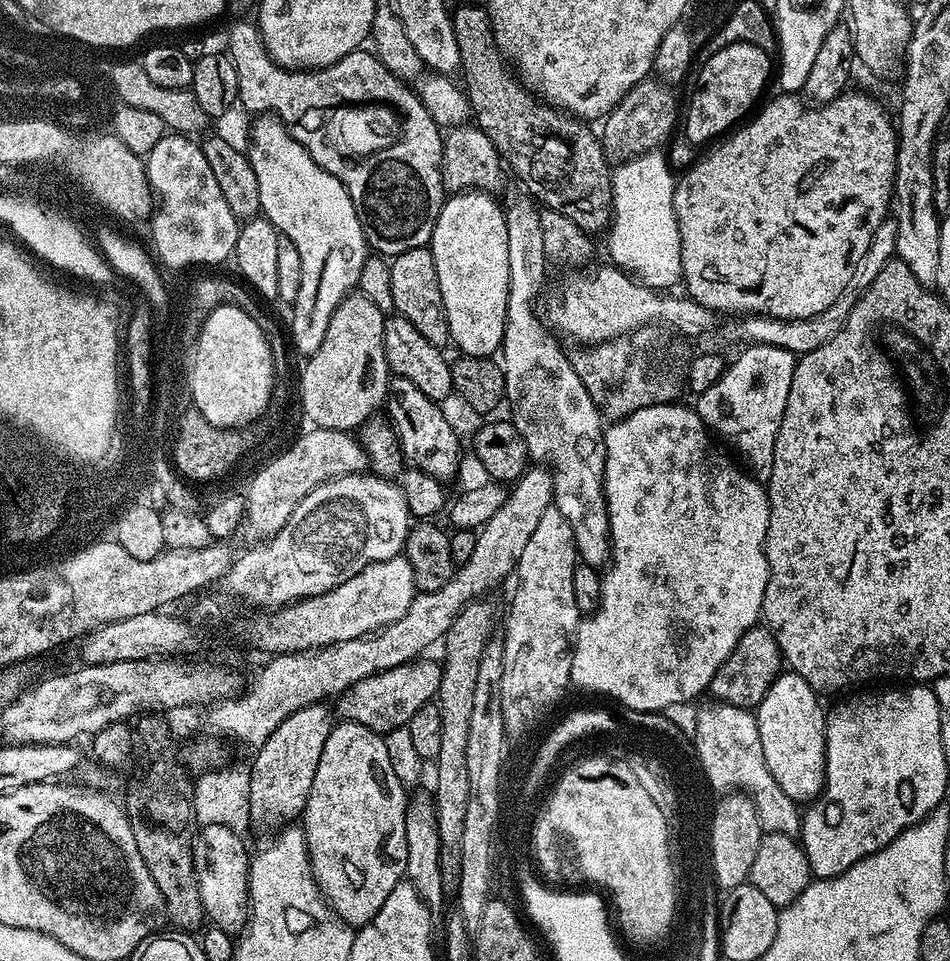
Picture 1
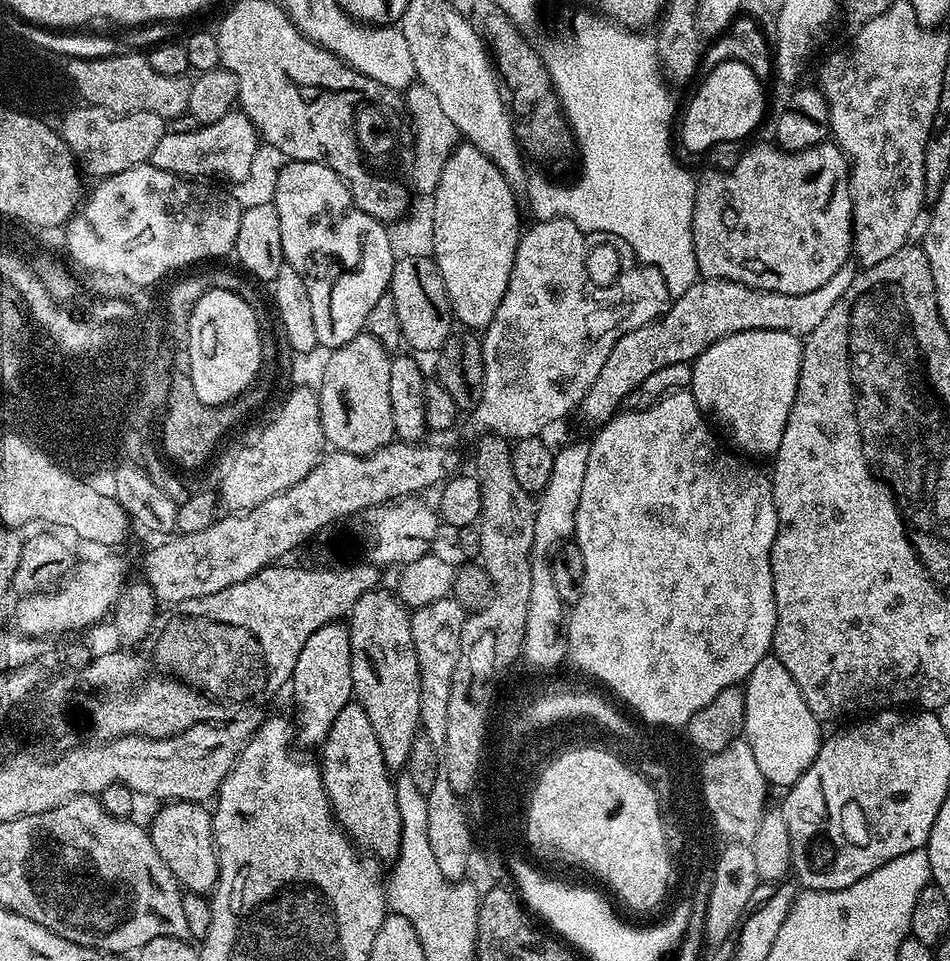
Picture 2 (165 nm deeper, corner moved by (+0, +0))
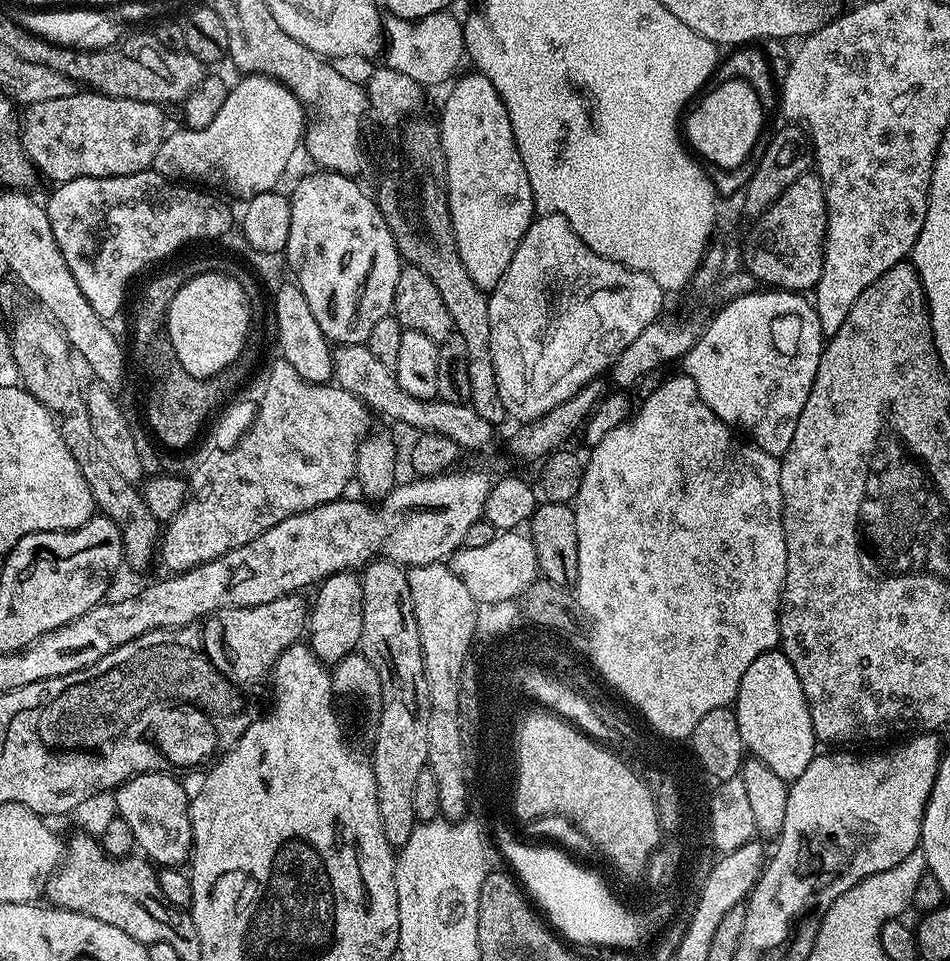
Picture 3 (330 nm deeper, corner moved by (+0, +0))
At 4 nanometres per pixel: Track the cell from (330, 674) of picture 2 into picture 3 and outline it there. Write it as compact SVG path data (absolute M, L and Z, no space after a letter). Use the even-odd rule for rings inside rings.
M355 571L336 572L320 581L315 592L316 601L310 604L310 611L306 616L306 643L324 665L334 666L343 656L357 651L360 643L362 634L360 577Z

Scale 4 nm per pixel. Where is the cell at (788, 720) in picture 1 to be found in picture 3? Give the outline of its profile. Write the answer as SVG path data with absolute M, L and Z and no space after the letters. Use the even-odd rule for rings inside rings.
M763 652L750 662L738 686L734 711L745 749L755 759L766 762L778 778L795 781L818 755L818 741L802 682L798 682L798 674L794 674L794 666L790 666L783 652Z

